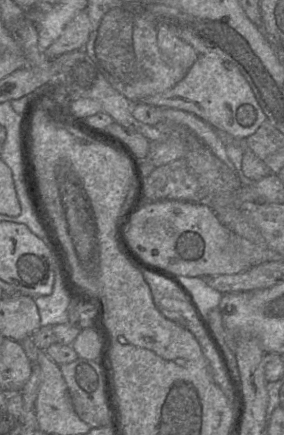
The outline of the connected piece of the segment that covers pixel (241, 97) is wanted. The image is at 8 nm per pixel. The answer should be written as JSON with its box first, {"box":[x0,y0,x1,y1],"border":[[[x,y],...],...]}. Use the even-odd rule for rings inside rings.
{"box":[141,55,267,139],"border":[[[199,55],[185,76],[172,88],[141,101],[155,107],[167,107],[192,113],[235,139],[246,139],[267,119],[252,89],[239,69],[215,55]]]}

